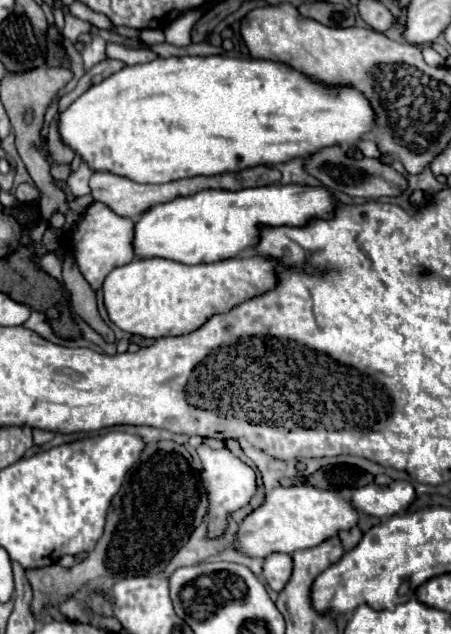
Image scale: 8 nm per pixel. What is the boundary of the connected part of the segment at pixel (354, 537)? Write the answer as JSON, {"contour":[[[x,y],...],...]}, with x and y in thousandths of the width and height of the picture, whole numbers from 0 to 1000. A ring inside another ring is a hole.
{"contour":[[[789,828],[789,831],[772,834],[772,838],[754,838],[754,841],[749,841],[749,847],[754,847],[754,853],[758,853],[763,866],[772,869],[772,866],[780,866],[785,860],[794,860],[794,853],[803,850],[803,838],[798,838],[798,831]]]}

